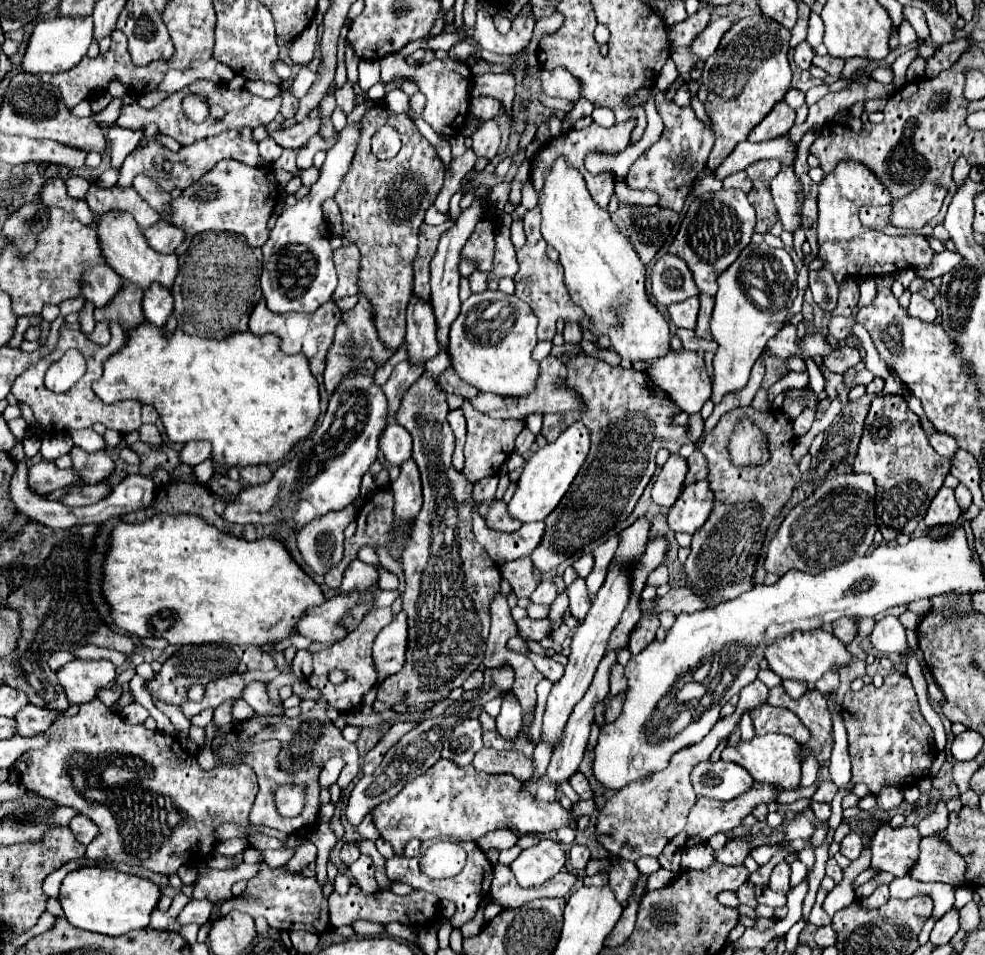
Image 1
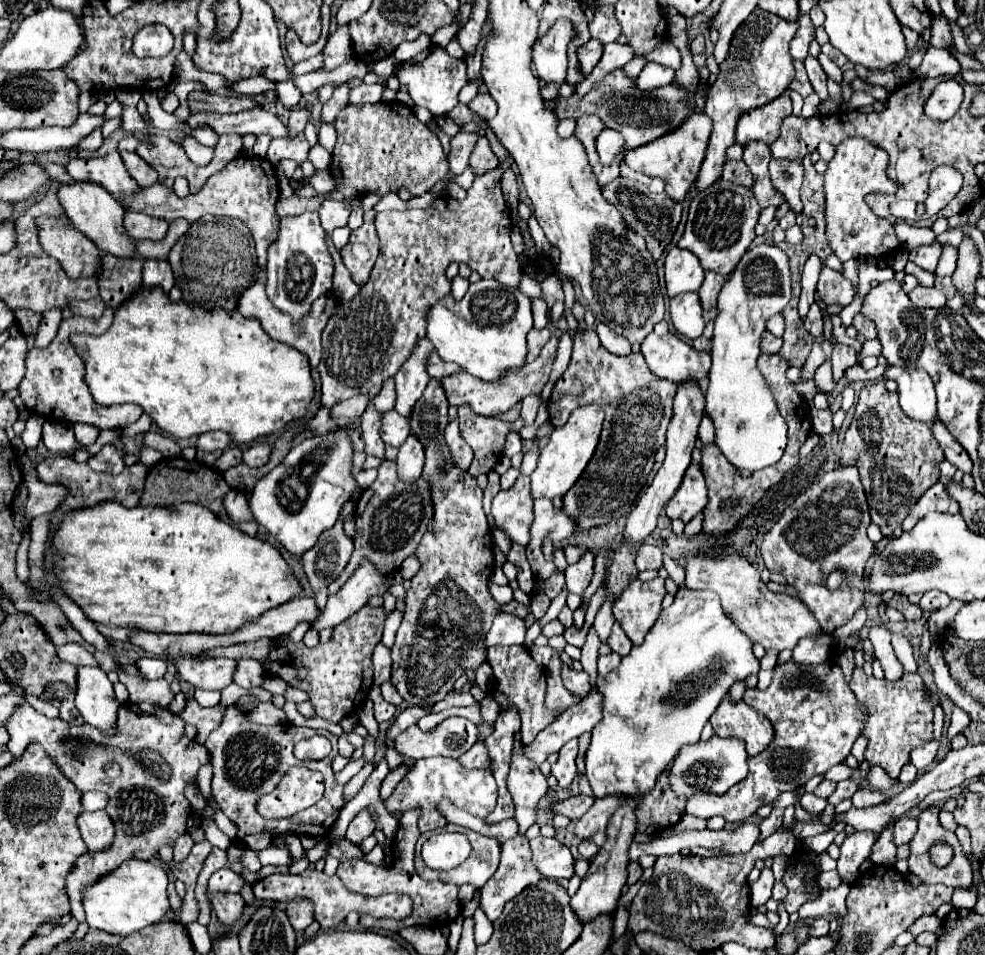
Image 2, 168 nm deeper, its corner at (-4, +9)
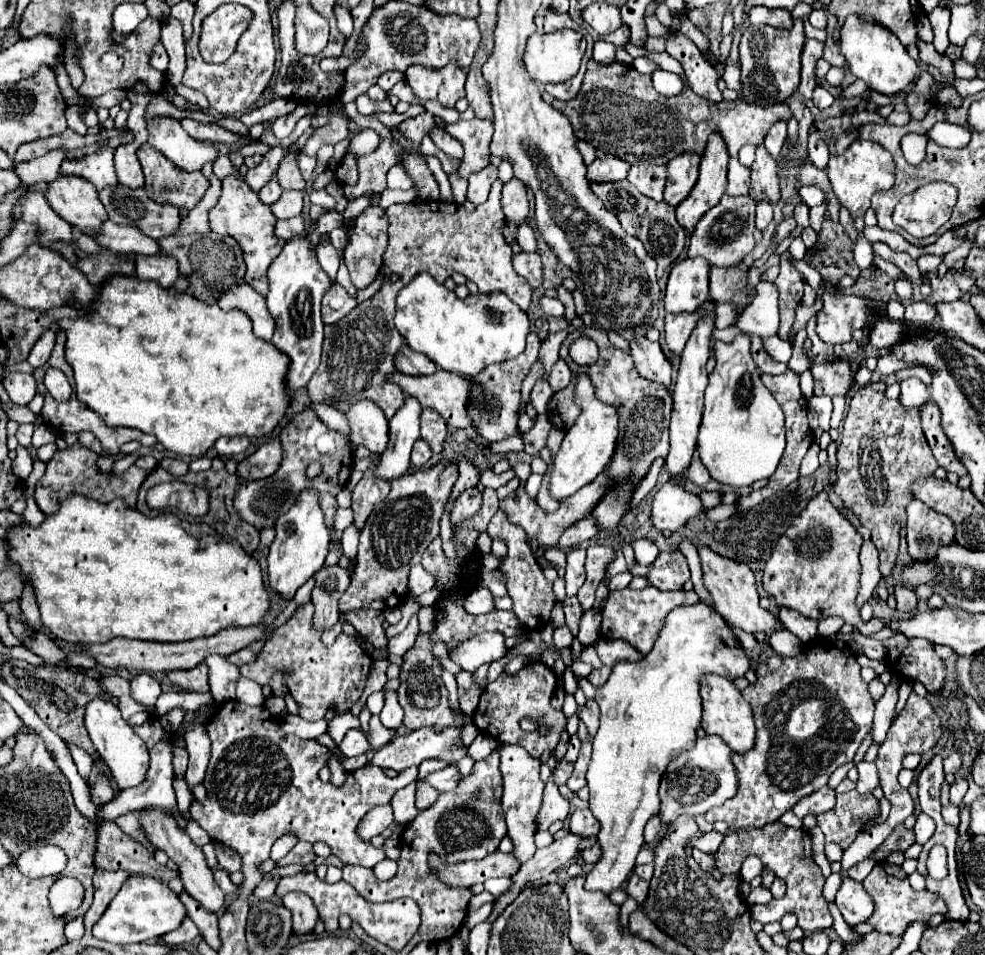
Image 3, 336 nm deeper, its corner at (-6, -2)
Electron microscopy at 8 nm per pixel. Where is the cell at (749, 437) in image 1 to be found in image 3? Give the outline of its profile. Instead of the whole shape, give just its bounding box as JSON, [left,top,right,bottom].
[697,335,785,487]

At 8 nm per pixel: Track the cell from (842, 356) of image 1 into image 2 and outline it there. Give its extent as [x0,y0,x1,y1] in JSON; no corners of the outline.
[831,346,857,382]

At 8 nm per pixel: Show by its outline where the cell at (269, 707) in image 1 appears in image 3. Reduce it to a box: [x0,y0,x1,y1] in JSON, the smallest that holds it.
[205,655,241,703]

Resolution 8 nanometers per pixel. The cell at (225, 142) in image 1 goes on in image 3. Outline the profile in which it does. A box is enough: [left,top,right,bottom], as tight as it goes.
[137,143,207,209]

